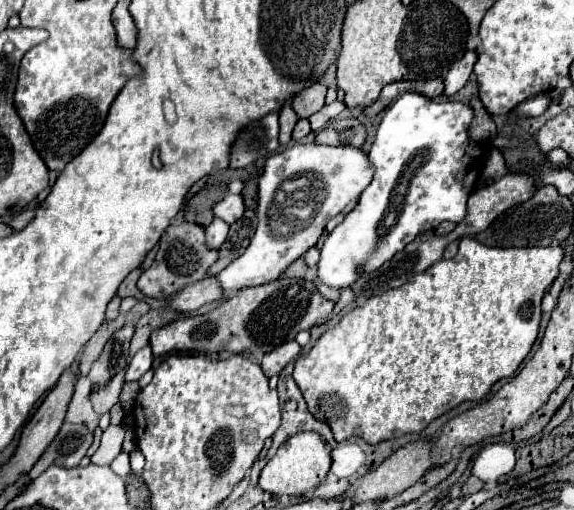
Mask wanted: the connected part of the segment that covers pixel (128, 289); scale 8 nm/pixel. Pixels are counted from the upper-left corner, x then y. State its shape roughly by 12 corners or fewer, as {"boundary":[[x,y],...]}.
{"boundary":[[141,268],[133,270],[119,286],[121,298],[135,296],[137,300],[147,300],[135,286]]}

